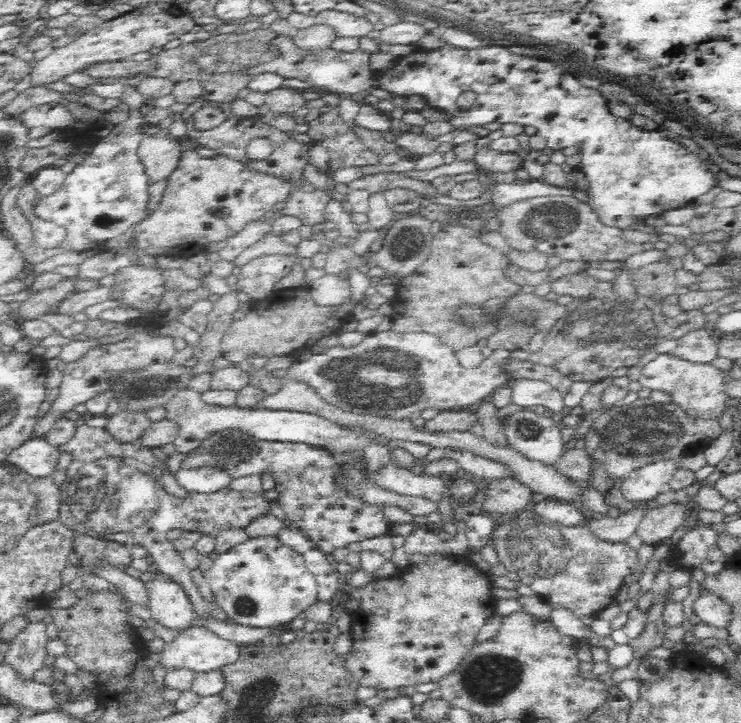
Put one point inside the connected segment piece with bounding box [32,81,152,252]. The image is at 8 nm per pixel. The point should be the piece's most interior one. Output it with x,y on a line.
103,197

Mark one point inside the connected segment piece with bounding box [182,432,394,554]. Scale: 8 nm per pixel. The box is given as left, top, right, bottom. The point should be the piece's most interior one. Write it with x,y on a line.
315,494

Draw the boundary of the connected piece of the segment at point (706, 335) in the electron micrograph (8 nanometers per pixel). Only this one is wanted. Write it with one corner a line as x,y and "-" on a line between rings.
708,328
695,330
677,340
673,354
697,363
710,363
717,357
718,346

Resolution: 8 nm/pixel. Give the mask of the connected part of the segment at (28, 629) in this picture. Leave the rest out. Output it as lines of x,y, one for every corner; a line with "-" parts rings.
38,621
22,627
15,639
12,639
6,649
5,660
10,666
20,671
24,677
33,678
33,673
42,668
47,656
46,623

